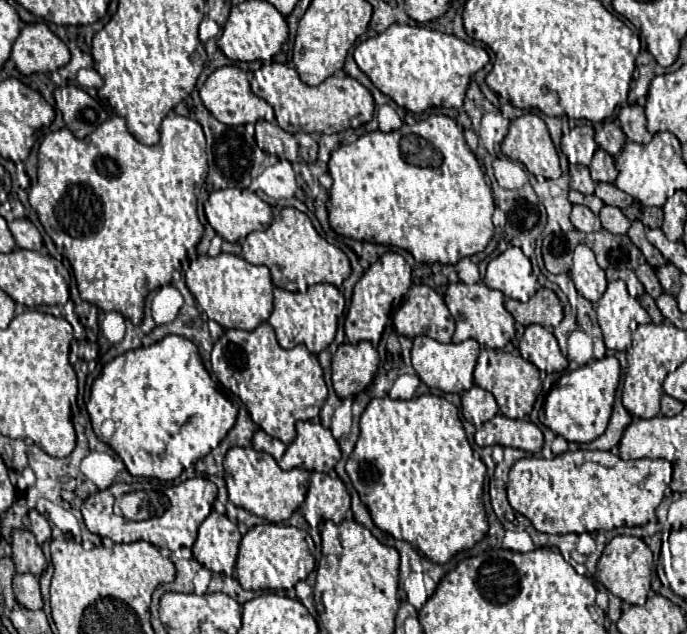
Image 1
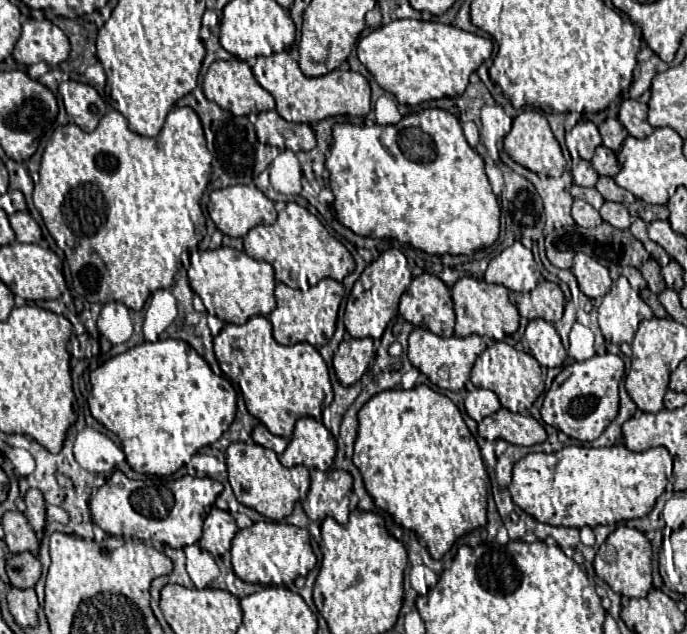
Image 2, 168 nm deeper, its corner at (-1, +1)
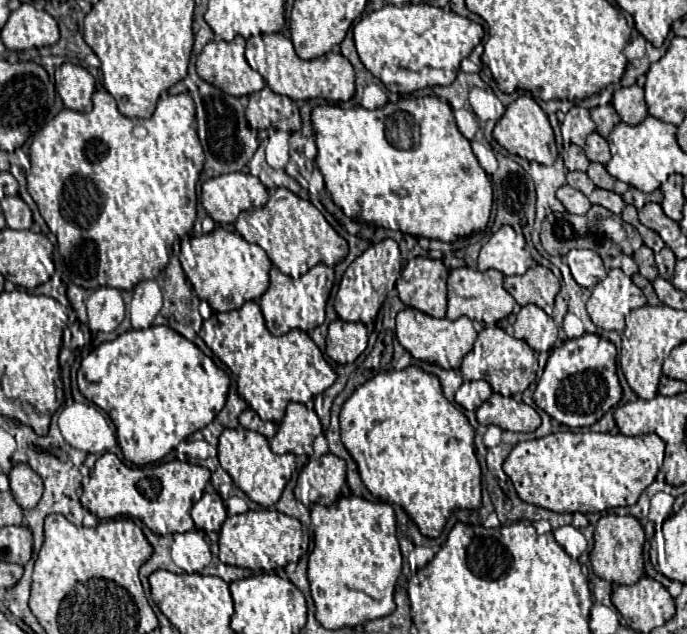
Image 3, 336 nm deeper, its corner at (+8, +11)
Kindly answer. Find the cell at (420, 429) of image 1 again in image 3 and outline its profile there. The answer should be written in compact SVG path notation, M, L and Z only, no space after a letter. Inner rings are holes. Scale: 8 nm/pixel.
M408 366L406 370L400 370L400 372L394 370L394 372L380 372L380 374L376 374L366 384L358 386L354 390L354 394L344 402L342 412L340 412L340 428L342 428L342 442L344 442L346 450L350 452L350 456L356 460L360 478L362 478L364 486L370 490L370 494L374 498L382 500L382 502L402 506L406 510L406 514L416 522L416 526L420 528L420 532L426 538L438 538L442 534L442 528L444 528L446 520L450 518L450 514L454 510L476 510L476 508L480 508L480 490L482 488L480 488L480 464L478 464L478 458L474 454L474 428L468 424L468 418L444 398L440 382L438 382L436 376L426 374L420 368L416 368L416 366Z

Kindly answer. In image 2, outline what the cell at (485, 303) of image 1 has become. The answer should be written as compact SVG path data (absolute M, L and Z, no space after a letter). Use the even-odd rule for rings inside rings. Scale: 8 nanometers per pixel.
M461 278L451 288L453 302L455 302L455 328L454 334L457 337L465 337L467 334L479 334L489 336L493 340L503 340L505 336L513 334L519 328L519 312L509 302L509 290L499 284L487 284L485 280L477 278Z

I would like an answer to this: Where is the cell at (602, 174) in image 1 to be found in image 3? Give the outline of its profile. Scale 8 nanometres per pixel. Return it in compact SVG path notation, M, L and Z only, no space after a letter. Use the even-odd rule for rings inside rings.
M592 132L592 134L588 136L584 150L586 150L586 156L588 156L590 162L600 162L600 164L610 162L608 142L606 142L602 136L598 136L596 132Z

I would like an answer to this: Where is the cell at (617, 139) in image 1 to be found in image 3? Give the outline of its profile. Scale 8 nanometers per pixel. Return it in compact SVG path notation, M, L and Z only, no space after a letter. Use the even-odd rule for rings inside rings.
M606 104L606 106L596 106L596 108L590 110L590 114L592 114L592 120L596 122L596 132L598 132L602 138L608 138L610 132L612 132L612 128L620 122L618 112L616 112L610 104Z

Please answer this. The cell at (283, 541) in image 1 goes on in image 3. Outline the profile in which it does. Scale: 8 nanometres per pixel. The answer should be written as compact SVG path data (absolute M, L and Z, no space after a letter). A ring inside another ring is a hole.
M248 510L244 514L228 516L220 530L220 554L224 564L248 568L254 572L274 572L288 562L298 562L308 552L308 544L302 536L302 524L276 510Z

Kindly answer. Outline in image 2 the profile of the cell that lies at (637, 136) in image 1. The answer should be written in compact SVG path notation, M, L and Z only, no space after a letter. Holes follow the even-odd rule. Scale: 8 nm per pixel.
M623 100L621 110L619 110L619 120L627 128L627 132L635 138L647 138L653 128L647 122L647 104L637 102L637 100Z

